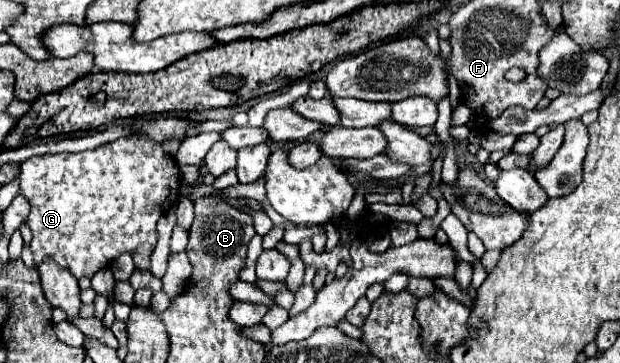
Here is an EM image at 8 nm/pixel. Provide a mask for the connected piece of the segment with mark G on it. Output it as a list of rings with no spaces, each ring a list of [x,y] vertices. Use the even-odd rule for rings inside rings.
[[[119,137],[113,143],[99,145],[93,151],[41,155],[21,163],[19,193],[29,201],[31,211],[25,219],[33,233],[35,263],[53,259],[71,271],[73,277],[93,277],[99,269],[109,267],[121,253],[131,253],[137,271],[151,269],[151,253],[157,243],[157,221],[179,199],[179,167],[175,159],[151,139]]]

